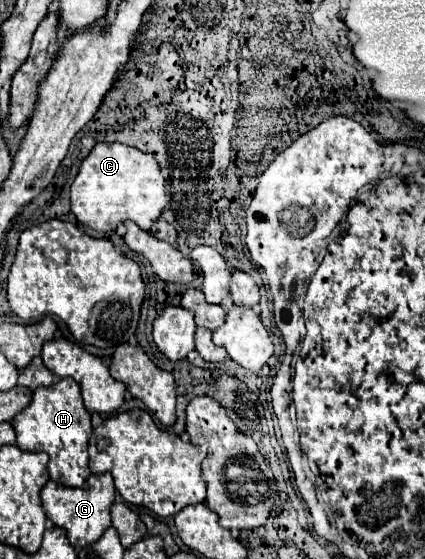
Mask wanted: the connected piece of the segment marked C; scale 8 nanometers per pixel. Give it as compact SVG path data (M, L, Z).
M98 143L82 161L70 187L72 213L80 223L102 233L116 231L124 221L134 221L140 229L150 231L168 205L164 183L166 179L152 155L122 143Z

